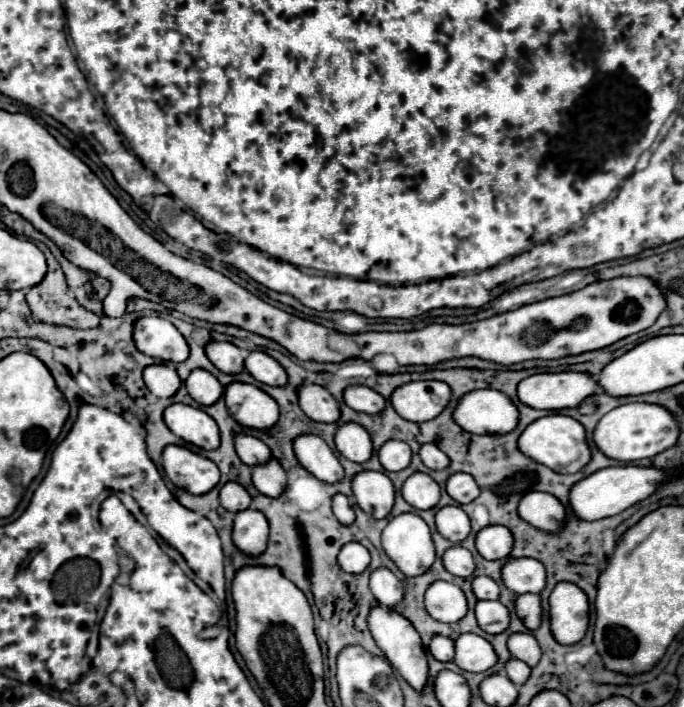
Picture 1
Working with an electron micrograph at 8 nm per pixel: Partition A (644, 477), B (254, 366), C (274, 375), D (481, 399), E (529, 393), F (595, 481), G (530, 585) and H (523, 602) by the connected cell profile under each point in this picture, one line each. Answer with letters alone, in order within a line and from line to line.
A F
B C
D
E
G
H

